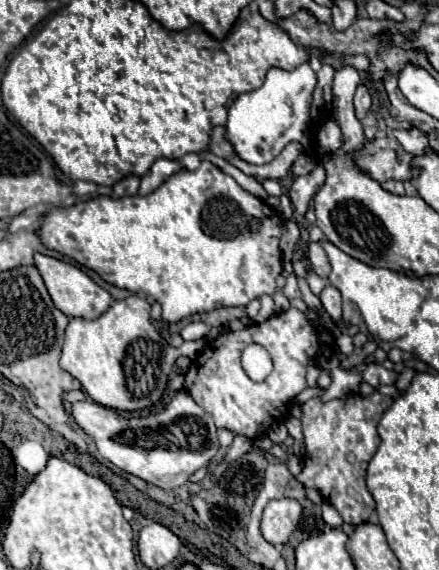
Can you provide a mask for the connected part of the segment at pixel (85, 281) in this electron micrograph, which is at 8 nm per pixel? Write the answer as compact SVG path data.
M37 254L35 256L35 266L39 270L39 274L45 280L45 286L49 290L49 296L53 300L53 304L71 318L97 318L101 316L113 302L113 298L109 296L109 292L105 292L101 286L97 286L83 270L79 270L77 266L69 266L61 260L55 260L51 256L43 256Z

